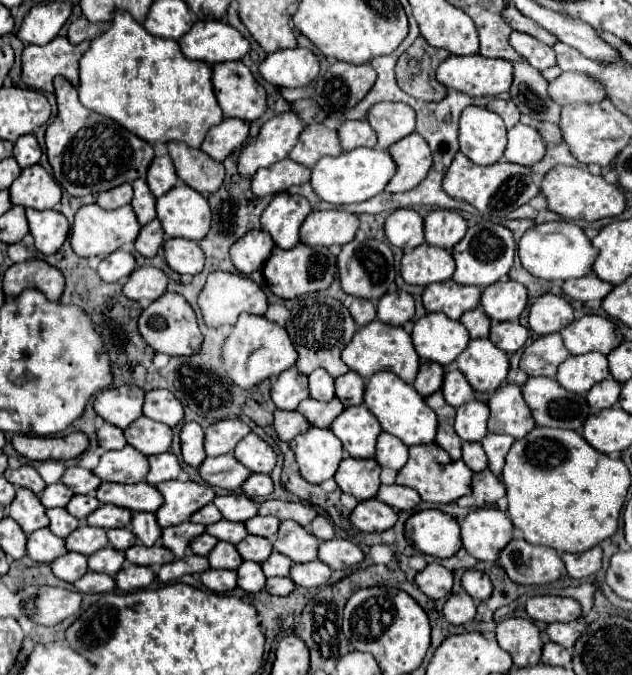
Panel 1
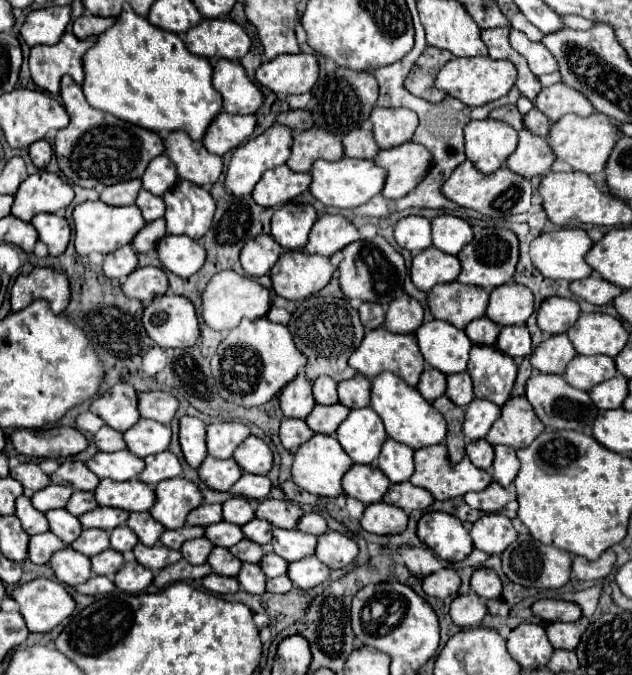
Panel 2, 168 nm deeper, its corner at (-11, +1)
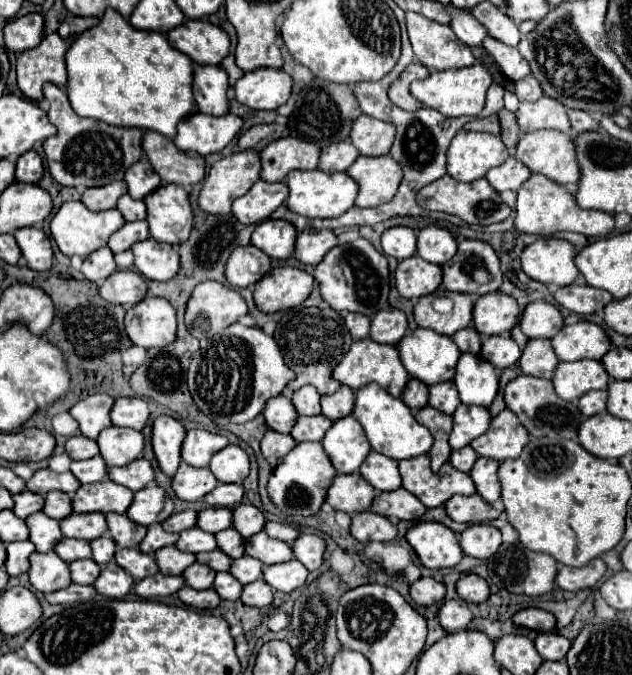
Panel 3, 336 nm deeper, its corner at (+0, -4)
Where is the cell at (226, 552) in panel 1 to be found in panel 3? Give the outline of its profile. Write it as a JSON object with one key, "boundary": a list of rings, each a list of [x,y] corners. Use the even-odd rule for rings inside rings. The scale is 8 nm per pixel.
{"boundary":[[[193,563],[189,569],[185,569],[183,577],[187,579],[187,585],[193,589],[211,589],[213,581],[215,581],[215,571],[207,565],[201,563]]]}

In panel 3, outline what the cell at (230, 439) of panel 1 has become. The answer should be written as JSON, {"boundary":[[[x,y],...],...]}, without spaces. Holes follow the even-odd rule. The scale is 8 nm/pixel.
{"boundary":[[[191,429],[183,441],[181,457],[185,463],[193,467],[207,467],[211,457],[229,445],[229,439],[219,433],[211,433],[205,429]]]}

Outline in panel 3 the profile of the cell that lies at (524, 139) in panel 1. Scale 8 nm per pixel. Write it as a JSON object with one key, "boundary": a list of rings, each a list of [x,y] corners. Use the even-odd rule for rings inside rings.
{"boundary":[[[509,155],[505,163],[489,169],[485,177],[491,183],[491,187],[501,193],[505,189],[519,189],[523,181],[531,177],[531,171],[515,155]]]}

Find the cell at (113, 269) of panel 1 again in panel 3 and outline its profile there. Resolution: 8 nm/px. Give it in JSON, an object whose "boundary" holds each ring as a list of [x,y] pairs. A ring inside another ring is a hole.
{"boundary":[[[101,247],[101,249],[93,251],[89,257],[85,257],[83,267],[81,267],[81,273],[93,283],[107,279],[113,271],[117,271],[117,263],[115,263],[113,251],[109,247]]]}

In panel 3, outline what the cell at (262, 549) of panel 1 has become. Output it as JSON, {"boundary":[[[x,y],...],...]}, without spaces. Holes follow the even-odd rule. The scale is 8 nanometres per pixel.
{"boundary":[[[221,549],[207,551],[207,553],[197,553],[197,561],[209,565],[215,571],[229,571],[229,567],[233,563],[233,559],[229,555],[225,555],[225,553],[221,553]]]}

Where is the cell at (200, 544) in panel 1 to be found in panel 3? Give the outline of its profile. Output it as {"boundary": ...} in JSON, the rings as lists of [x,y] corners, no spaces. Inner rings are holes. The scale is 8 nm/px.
{"boundary":[[[175,545],[159,549],[155,553],[155,559],[157,559],[159,571],[165,575],[183,575],[183,571],[197,561],[197,557],[193,553],[179,551]]]}

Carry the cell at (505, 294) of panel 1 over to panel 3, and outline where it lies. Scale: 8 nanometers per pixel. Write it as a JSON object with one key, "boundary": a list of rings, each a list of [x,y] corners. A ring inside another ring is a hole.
{"boundary":[[[501,291],[479,297],[473,307],[473,325],[485,337],[511,331],[517,323],[519,323],[519,305],[515,297],[505,295]]]}

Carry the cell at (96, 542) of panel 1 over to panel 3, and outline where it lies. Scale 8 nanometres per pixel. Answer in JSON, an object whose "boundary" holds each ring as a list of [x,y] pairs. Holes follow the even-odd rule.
{"boundary":[[[61,539],[55,547],[55,553],[67,563],[71,563],[75,559],[89,559],[91,543],[85,539]]]}

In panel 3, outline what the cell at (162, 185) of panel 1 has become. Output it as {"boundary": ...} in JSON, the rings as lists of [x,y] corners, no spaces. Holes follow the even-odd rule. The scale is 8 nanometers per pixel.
{"boundary":[[[143,157],[141,161],[137,161],[137,165],[129,167],[129,173],[125,173],[125,183],[133,199],[143,199],[161,185],[161,177],[153,171],[149,159]]]}

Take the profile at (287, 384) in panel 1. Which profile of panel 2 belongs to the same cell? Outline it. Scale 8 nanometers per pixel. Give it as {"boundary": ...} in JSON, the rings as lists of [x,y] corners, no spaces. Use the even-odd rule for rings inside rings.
{"boundary":[[[300,372],[282,392],[280,392],[280,410],[286,418],[308,418],[316,406],[312,396],[312,382]]]}

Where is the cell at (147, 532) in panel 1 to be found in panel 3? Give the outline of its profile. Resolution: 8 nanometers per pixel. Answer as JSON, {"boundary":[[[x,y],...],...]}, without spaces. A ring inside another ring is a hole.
{"boundary":[[[107,513],[105,517],[107,517],[109,533],[119,547],[139,547],[139,543],[147,533],[147,527],[133,523],[127,515]]]}

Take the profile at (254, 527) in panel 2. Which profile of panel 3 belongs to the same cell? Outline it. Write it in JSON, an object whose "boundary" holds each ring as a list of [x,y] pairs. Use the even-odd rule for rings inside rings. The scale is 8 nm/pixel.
{"boundary":[[[233,527],[225,529],[215,537],[217,537],[217,547],[221,547],[221,551],[225,551],[229,557],[237,559],[245,555],[245,539],[241,537],[241,533],[237,533],[237,529]]]}

